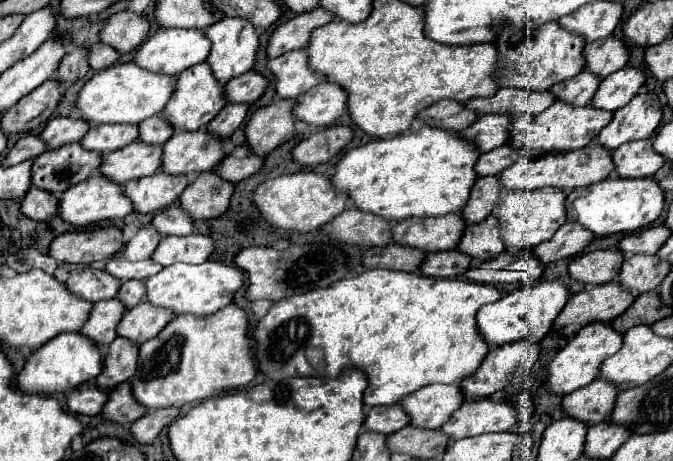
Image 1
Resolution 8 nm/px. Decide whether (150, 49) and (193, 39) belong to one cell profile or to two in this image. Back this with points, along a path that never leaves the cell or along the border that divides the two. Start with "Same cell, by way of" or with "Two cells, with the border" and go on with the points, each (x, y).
Same cell, by way of (171, 42)

